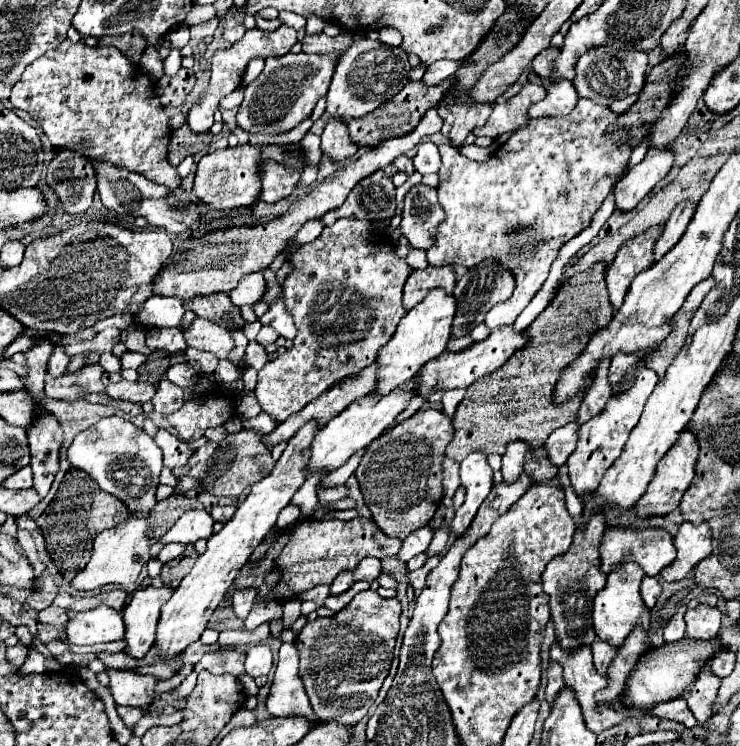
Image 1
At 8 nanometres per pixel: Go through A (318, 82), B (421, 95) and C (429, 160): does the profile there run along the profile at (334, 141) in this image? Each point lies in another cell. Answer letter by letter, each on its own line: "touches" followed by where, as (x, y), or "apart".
A: apart
B: touches (349, 134)
C: apart

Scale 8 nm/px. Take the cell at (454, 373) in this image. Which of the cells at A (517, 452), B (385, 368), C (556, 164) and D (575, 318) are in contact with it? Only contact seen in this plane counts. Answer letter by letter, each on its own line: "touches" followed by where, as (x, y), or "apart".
A: apart
B: touches (430, 359)
C: touches (501, 327)
D: touches (501, 364)

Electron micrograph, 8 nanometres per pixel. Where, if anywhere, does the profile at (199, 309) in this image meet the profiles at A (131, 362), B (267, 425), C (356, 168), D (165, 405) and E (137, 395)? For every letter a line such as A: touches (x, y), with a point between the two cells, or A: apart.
A: apart
B: apart
C: touches (206, 294)
D: apart
E: apart

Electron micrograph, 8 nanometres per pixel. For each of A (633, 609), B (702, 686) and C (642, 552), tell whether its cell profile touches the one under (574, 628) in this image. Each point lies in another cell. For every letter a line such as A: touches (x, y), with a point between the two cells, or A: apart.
A: touches (592, 608)
B: apart
C: touches (599, 553)

